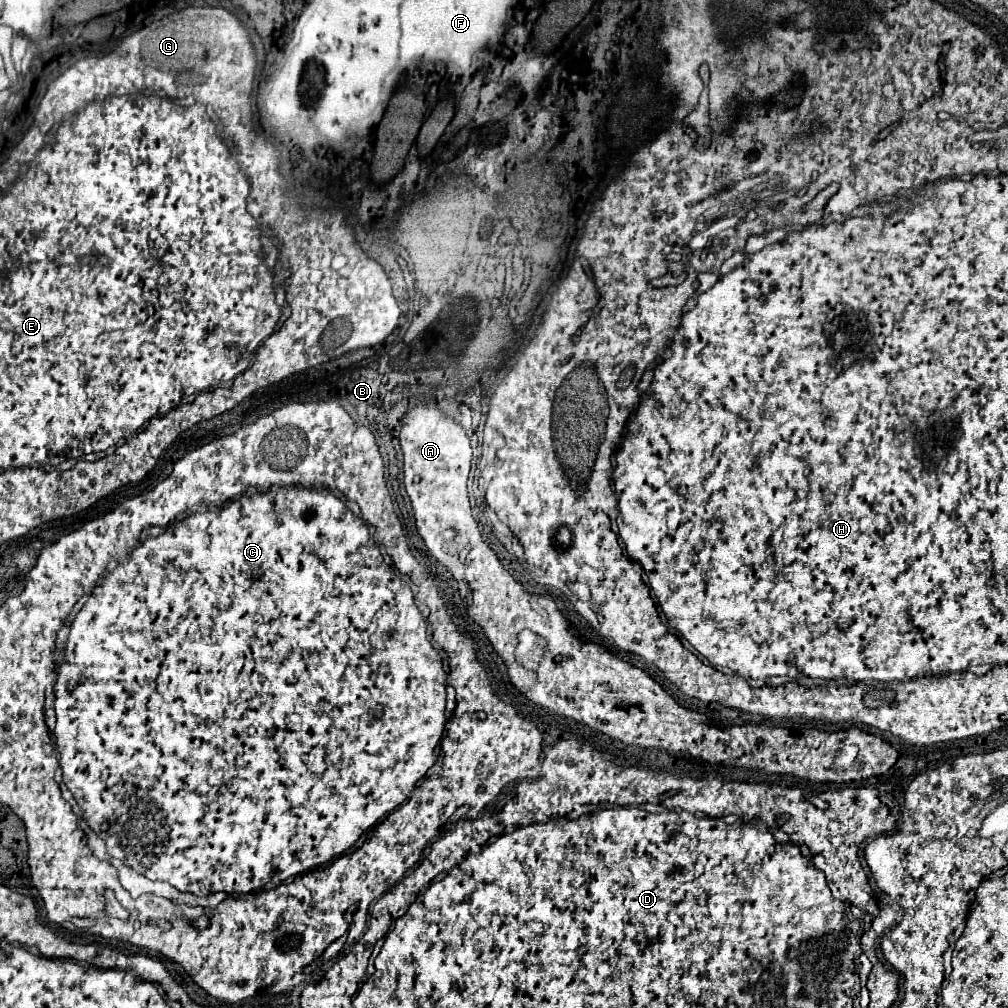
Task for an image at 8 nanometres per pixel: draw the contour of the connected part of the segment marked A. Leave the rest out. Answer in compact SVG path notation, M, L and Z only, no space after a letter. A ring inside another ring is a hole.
M417 404L407 410L401 432L399 432L399 440L401 440L401 450L405 456L405 488L413 504L415 522L417 522L417 530L421 538L425 540L433 558L441 562L453 574L455 582L459 584L459 594L469 616L473 618L473 622L481 626L493 650L503 658L511 684L535 706L549 710L557 716L587 724L589 728L595 728L623 744L665 750L675 758L703 760L711 764L737 764L745 768L757 768L763 772L805 778L811 782L855 782L855 780L879 776L895 764L897 750L889 746L887 742L883 742L881 738L861 732L859 728L845 730L845 732L803 730L799 732L799 738L797 738L794 734L796 731L792 732L791 729L785 727L771 727L765 724L742 726L713 724L707 722L699 712L679 706L647 672L611 656L603 646L583 641L575 636L575 630L561 616L561 612L557 610L551 598L529 594L507 570L503 570L497 554L483 542L483 536L471 514L471 504L469 504L469 494L467 494L471 444L459 424L443 416L443 412L431 404ZM845 744L855 744L859 748L859 756L857 756L855 766L837 774L833 772L833 756Z

